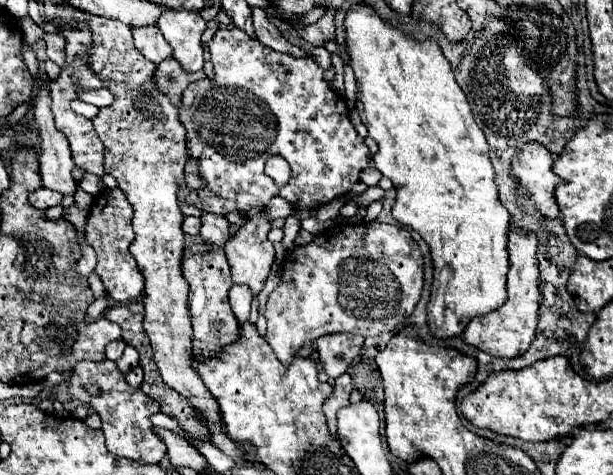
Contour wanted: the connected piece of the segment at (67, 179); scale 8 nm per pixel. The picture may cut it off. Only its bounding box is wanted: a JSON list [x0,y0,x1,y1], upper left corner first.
[33,84,75,196]

